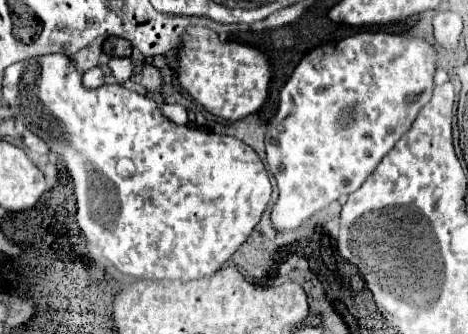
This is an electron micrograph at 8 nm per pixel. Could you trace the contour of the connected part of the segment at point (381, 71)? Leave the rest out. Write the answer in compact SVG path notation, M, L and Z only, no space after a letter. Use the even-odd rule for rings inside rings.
M357 33L333 45L309 51L281 89L275 117L267 125L265 151L275 175L279 197L271 211L277 231L293 231L331 201L345 199L375 171L377 163L411 127L421 107L431 99L435 47L423 39L405 39L389 33Z

